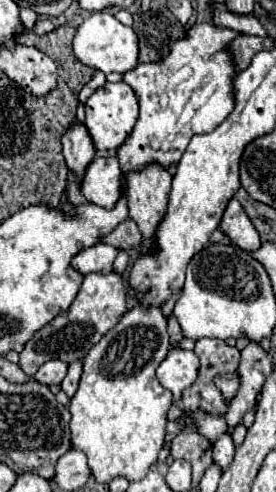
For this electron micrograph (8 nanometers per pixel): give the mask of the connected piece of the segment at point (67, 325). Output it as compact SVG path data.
M117 273L85 275L83 285L77 293L75 301L71 303L71 307L63 315L57 315L51 323L47 323L47 327L37 331L25 343L23 351L19 353L19 357L21 357L19 367L29 377L33 377L37 373L37 369L49 359L61 359L65 363L71 363L73 359L83 359L87 355L87 351L91 349L91 345L99 343L99 339L111 327L115 327L115 323L119 323L125 309L127 309L127 291L125 291L121 275L117 275Z

